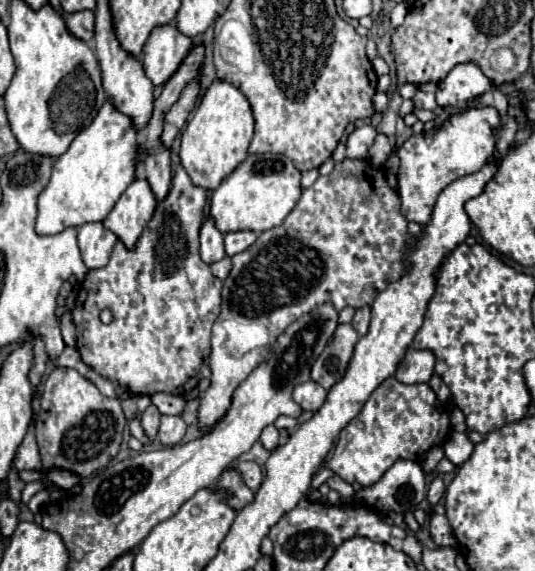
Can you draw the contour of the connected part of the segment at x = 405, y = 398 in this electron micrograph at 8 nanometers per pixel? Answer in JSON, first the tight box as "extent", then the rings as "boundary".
{"extent":[327,378,451,486],"boundary":[[[387,378],[365,402],[363,410],[341,430],[335,452],[327,466],[345,482],[371,486],[383,470],[399,458],[421,462],[429,448],[443,444],[451,434],[449,414],[437,400],[429,384],[403,384]]]}

